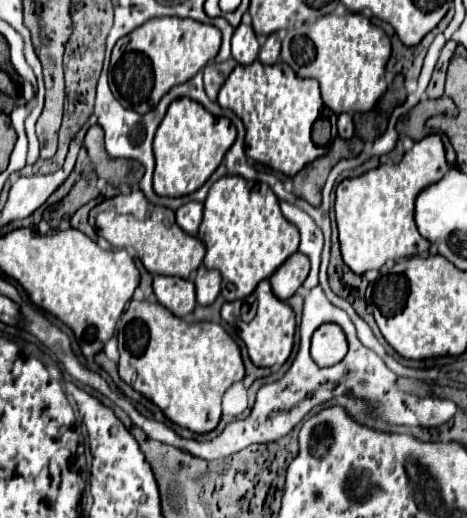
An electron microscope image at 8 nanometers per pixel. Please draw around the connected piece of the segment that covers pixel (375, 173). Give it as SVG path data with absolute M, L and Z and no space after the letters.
M431 134L419 142L401 158L397 164L383 164L379 168L373 168L357 178L347 178L337 186L337 198L335 198L335 214L337 214L337 228L339 228L339 242L341 242L341 254L345 264L355 272L363 274L367 270L379 270L381 276L387 274L387 265L394 265L391 260L407 258L407 256L419 256L429 248L429 242L419 236L419 230L413 220L413 202L415 196L429 184L435 184L449 172L449 164L445 160L445 148L437 134Z

